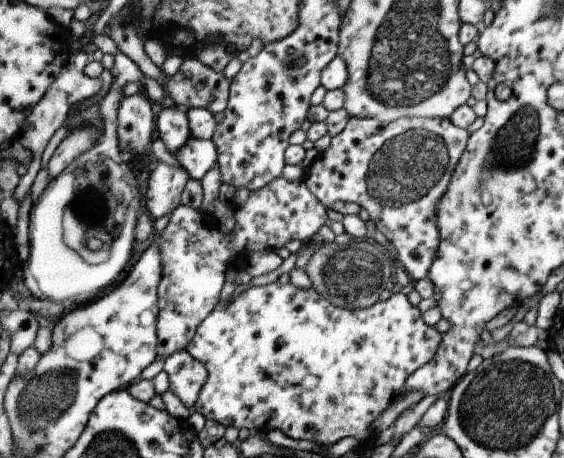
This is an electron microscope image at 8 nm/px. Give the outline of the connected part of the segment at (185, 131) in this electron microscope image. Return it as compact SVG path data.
M177 105L156 108L155 113L155 135L158 136L163 145L174 155L174 151L184 144L190 136L185 109Z

